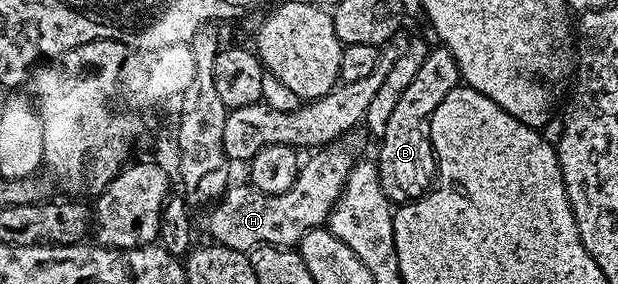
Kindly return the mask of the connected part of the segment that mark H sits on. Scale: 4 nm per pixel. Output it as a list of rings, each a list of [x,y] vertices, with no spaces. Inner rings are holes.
[[[340,144],[315,151],[312,159],[305,161],[300,168],[300,175],[286,192],[267,194],[257,186],[229,185],[224,195],[215,203],[208,214],[208,234],[213,243],[251,252],[258,246],[295,247],[306,236],[308,230],[319,230],[325,225],[344,190],[346,180],[354,165],[351,158]]]

